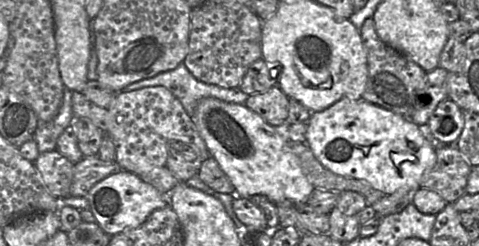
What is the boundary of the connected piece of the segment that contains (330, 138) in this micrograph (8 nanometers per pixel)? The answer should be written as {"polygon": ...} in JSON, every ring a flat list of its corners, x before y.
{"polygon":[[343,96,325,110,312,112,307,126,306,144,322,165,336,174,365,180,385,194,417,191,423,174,437,160,435,147,422,134,419,125,363,98,354,100]]}

